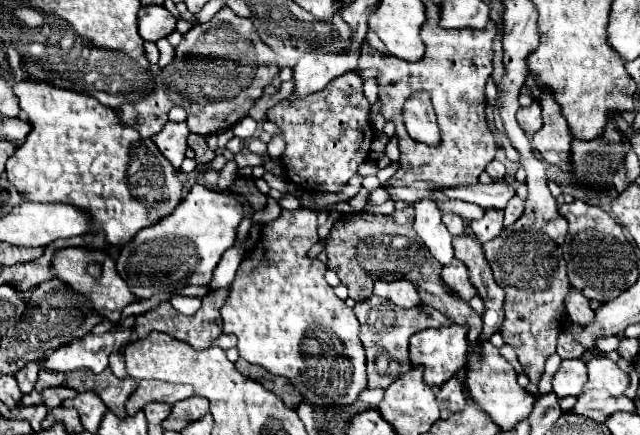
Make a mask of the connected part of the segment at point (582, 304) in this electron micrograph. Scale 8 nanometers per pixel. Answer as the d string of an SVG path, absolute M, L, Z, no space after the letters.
M571 291L571 295L567 297L567 315L581 327L587 327L595 319L595 311L589 307L589 299L579 291Z

